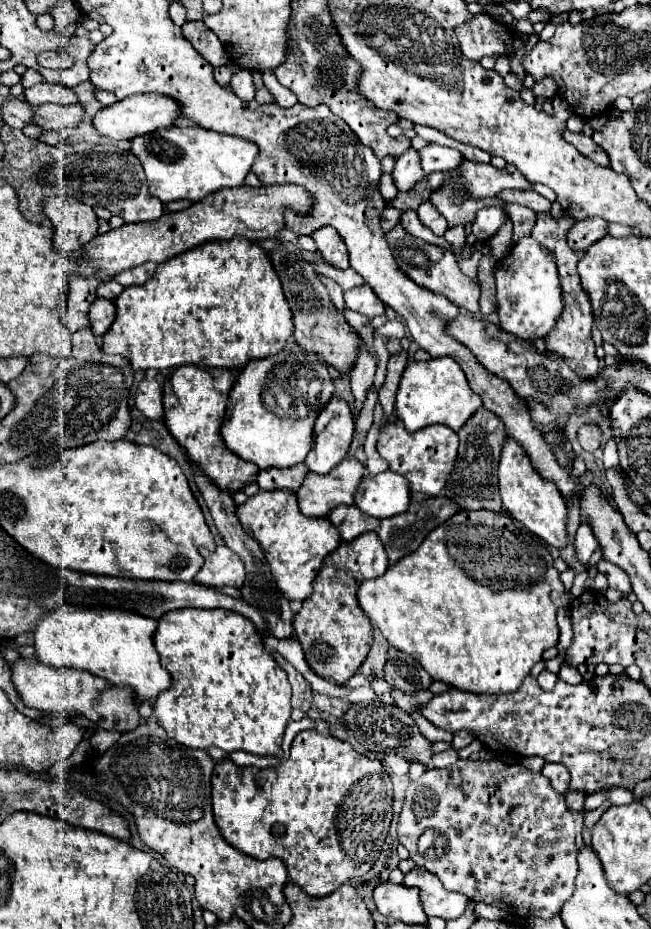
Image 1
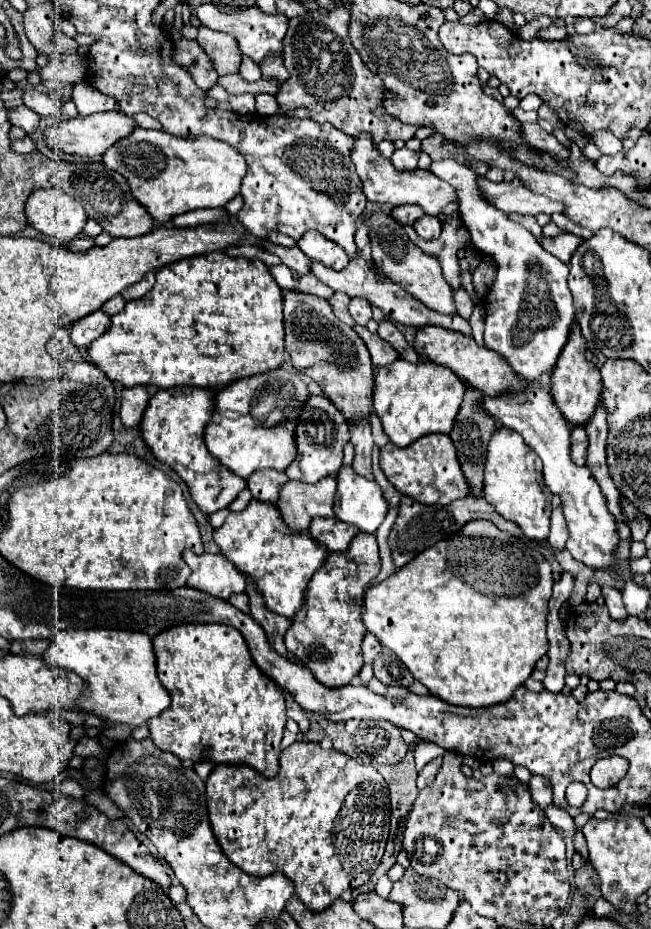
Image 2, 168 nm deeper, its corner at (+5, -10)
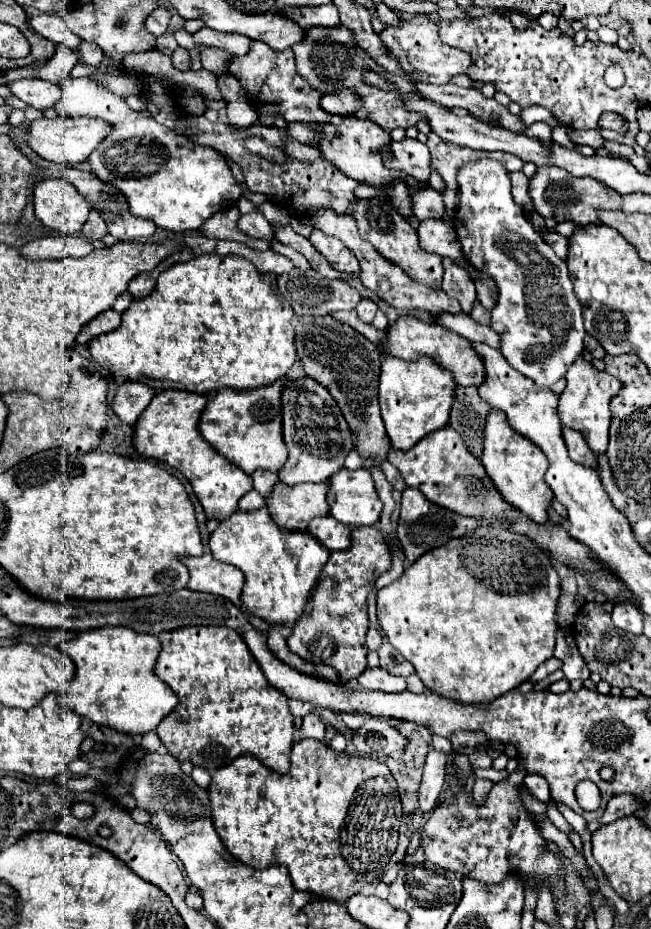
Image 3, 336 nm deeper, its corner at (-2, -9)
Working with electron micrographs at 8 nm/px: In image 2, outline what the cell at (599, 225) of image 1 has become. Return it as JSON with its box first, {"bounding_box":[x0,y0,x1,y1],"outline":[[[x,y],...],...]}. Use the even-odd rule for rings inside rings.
{"bounding_box":[542,232,582,262],"outline":[[[562,232],[558,234],[556,238],[542,238],[542,246],[544,250],[548,250],[550,254],[554,254],[556,258],[560,258],[562,262],[568,262],[570,260],[570,254],[574,254],[574,250],[578,248],[578,242],[582,242],[580,236],[574,236],[574,234],[568,234],[568,232]]]}

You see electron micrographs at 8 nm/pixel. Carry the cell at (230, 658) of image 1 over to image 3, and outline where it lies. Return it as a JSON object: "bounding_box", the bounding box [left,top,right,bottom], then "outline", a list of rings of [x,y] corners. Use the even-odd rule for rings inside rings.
{"bounding_box":[155,627,293,773],"outline":[[[179,627],[159,635],[161,655],[155,665],[155,673],[165,681],[179,699],[179,705],[159,723],[157,735],[167,751],[179,761],[189,759],[193,765],[201,765],[207,771],[229,765],[239,755],[253,755],[265,767],[275,773],[289,771],[289,753],[293,745],[293,715],[287,705],[287,697],[273,689],[265,679],[255,657],[249,653],[243,637],[229,627]]]}

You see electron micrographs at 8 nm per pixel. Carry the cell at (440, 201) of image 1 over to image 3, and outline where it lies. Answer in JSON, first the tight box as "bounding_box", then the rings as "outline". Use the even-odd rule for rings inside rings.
{"bounding_box":[441,261,475,313],"outline":[[[455,261],[447,263],[441,289],[449,297],[455,297],[461,303],[463,313],[469,313],[469,309],[471,309],[471,305],[475,301],[475,285],[473,285],[471,277],[467,275],[467,271],[463,267],[459,267]]]}

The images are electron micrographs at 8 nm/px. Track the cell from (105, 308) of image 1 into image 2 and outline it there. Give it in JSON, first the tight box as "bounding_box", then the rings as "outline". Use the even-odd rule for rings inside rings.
{"bounding_box":[70,310,110,348],"outline":[[[98,310],[72,324],[70,340],[74,346],[86,348],[86,346],[90,346],[90,342],[100,338],[108,328],[110,328],[110,316],[102,310]]]}

